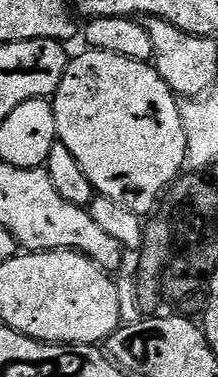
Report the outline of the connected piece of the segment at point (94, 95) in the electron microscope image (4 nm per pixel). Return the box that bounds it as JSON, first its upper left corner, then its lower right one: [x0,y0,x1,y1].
[52,49,188,218]

